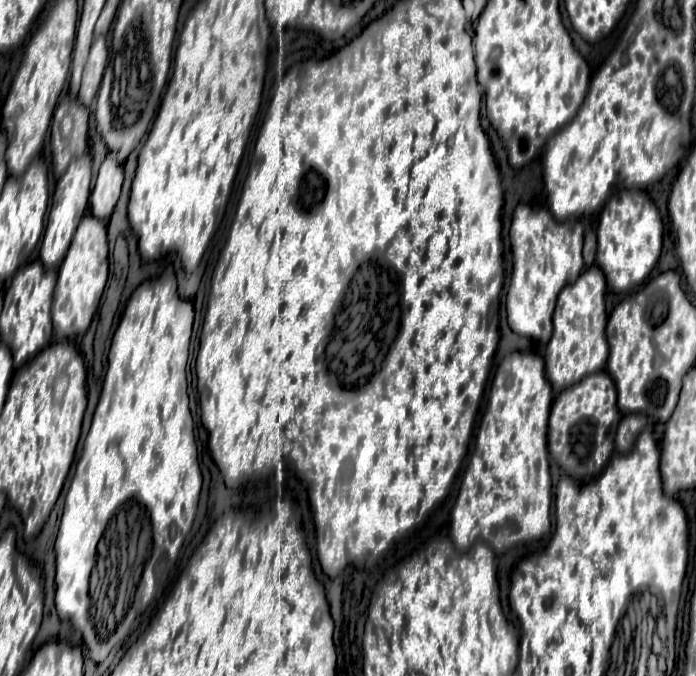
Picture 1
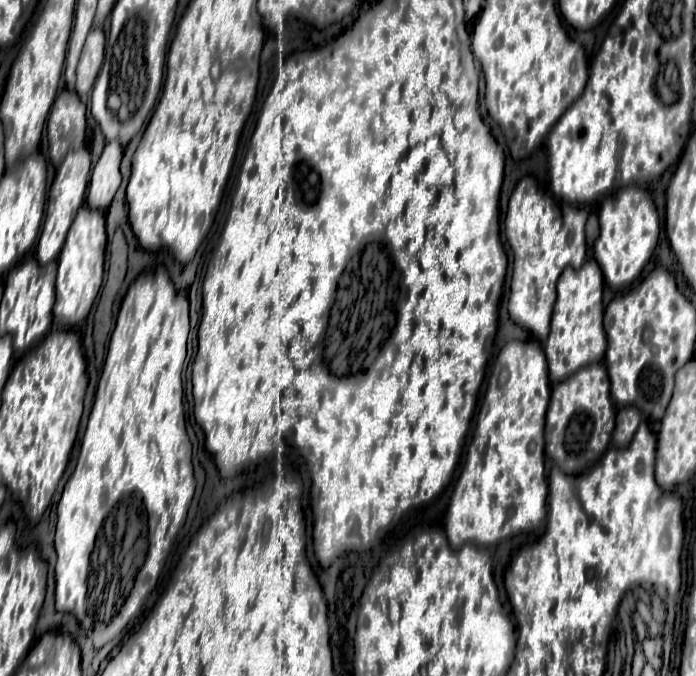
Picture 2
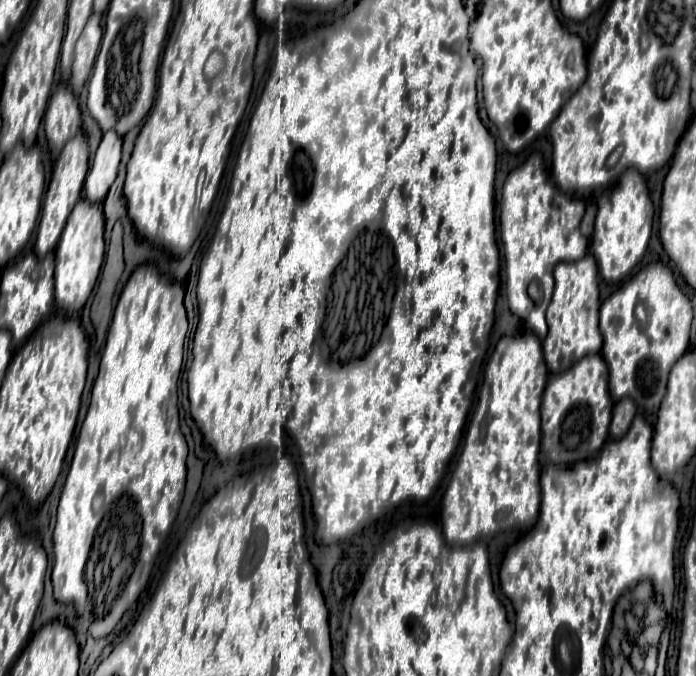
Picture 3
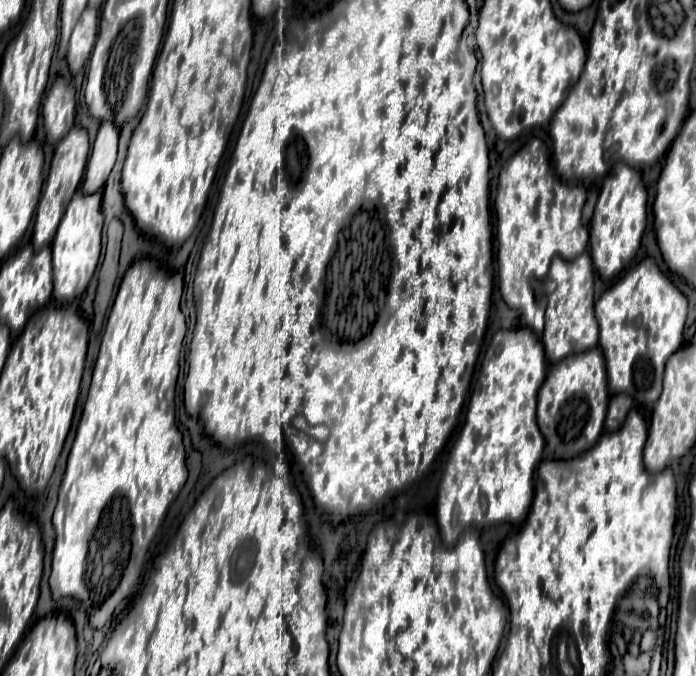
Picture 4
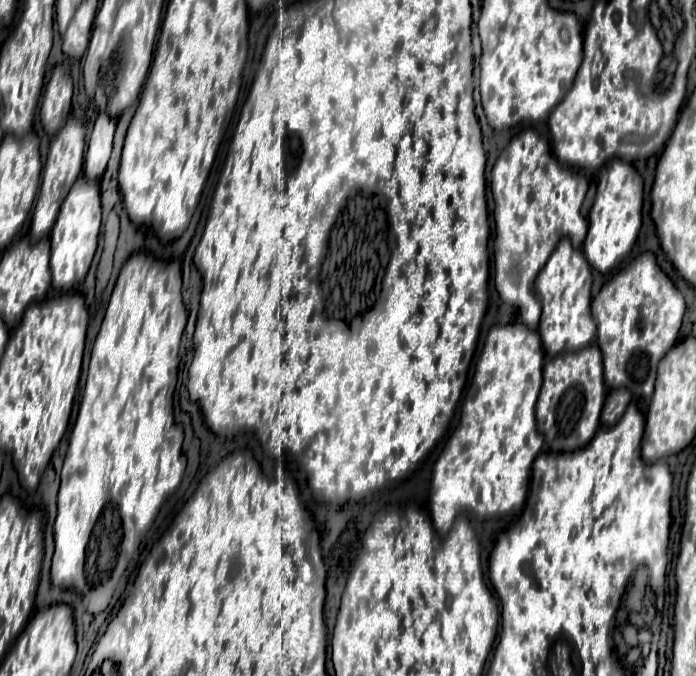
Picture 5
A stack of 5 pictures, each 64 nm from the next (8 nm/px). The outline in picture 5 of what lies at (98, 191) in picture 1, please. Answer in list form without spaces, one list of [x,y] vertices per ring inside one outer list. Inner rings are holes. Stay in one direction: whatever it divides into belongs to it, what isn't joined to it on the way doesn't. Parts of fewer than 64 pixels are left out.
[[[98,112],[94,128],[90,132],[86,156],[84,156],[84,176],[96,180],[104,174],[110,152],[112,152],[112,136],[114,136],[116,120],[108,116],[108,112]]]

